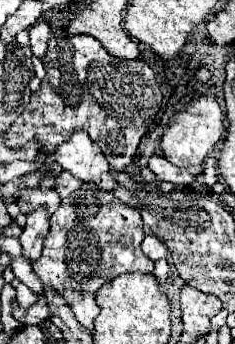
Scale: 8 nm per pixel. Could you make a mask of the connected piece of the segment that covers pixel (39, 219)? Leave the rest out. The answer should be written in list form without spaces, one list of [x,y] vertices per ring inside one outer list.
[[[37,208],[27,216],[27,224],[23,234],[19,236],[19,242],[23,246],[23,256],[29,260],[35,260],[41,256],[43,240],[49,232],[49,214],[45,208]]]

